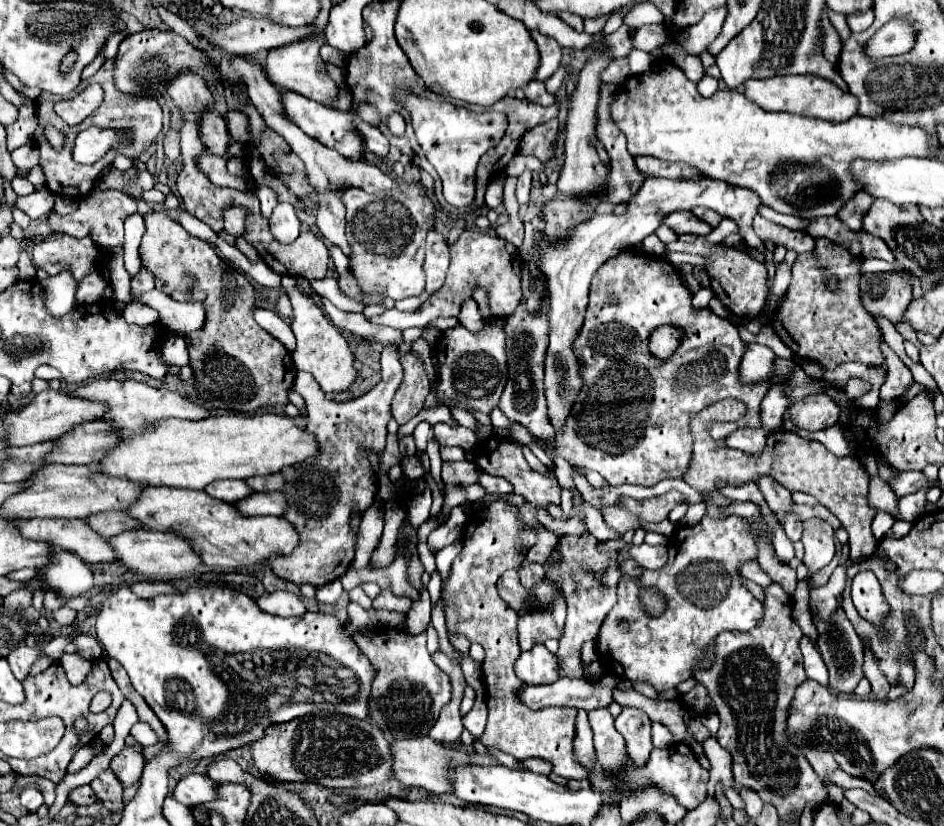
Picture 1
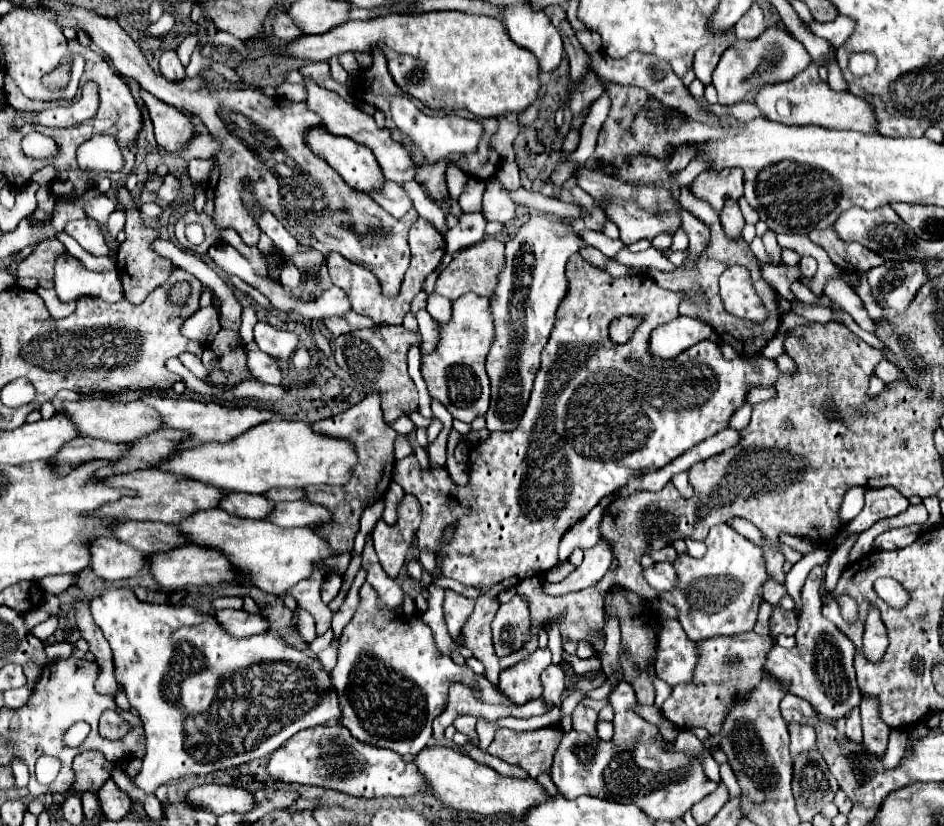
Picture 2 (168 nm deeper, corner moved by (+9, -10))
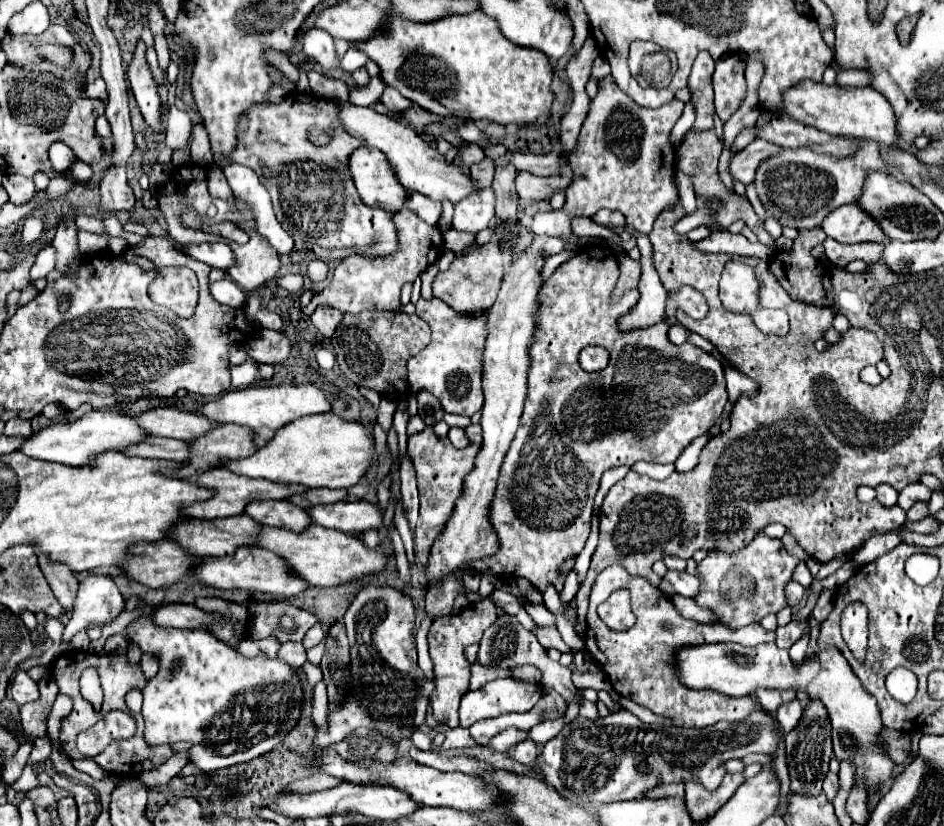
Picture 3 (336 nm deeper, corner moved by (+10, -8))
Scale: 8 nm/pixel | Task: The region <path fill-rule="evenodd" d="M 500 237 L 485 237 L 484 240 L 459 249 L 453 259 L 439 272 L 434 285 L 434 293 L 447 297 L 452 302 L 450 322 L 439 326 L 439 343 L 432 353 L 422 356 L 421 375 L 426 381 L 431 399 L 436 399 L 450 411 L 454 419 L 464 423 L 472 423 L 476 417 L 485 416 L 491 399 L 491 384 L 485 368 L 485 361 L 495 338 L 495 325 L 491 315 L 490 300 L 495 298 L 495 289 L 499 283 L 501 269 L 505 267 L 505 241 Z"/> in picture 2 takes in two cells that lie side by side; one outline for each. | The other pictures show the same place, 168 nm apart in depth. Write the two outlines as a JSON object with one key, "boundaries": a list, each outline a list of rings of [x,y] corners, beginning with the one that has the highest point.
{"boundaries":[[[[485,237],[484,240],[471,247],[459,249],[456,254],[453,254],[454,258],[450,265],[439,272],[433,294],[447,297],[451,302],[469,292],[488,297],[488,300],[495,298],[501,269],[505,267],[505,241],[504,239],[498,241],[499,239],[500,237]]],[[[476,292],[466,293],[452,302],[450,322],[439,326],[439,343],[432,353],[422,356],[421,375],[426,381],[431,399],[436,399],[450,411],[454,419],[464,423],[472,423],[476,417],[485,416],[491,399],[491,384],[485,368],[485,361],[495,338],[495,325],[491,315],[488,297]]]]}

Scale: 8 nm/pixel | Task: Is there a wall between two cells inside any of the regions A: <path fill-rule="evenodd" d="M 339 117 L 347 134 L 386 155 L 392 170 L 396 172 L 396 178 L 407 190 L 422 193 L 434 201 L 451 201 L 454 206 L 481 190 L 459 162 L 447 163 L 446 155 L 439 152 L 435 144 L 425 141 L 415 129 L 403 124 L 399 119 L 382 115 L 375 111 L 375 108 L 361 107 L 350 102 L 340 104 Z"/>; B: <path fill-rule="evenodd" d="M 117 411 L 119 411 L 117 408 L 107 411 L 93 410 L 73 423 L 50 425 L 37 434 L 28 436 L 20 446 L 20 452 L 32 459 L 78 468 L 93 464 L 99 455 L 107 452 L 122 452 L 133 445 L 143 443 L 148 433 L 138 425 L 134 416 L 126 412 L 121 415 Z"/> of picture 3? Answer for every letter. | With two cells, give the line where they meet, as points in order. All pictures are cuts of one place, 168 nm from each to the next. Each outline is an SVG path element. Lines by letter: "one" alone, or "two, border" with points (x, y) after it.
A: one
B: one

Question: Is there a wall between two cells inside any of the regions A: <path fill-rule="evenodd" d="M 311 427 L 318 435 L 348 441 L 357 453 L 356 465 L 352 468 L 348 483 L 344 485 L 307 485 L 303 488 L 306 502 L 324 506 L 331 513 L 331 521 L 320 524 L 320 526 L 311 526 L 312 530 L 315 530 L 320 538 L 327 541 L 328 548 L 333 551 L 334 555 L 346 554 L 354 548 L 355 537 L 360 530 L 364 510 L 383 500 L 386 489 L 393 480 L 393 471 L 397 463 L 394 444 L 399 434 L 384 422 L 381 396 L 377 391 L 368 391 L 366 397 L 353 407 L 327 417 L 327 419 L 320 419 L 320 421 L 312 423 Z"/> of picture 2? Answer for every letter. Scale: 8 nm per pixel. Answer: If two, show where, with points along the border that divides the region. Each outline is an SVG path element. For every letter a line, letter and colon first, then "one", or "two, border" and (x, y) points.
A: one

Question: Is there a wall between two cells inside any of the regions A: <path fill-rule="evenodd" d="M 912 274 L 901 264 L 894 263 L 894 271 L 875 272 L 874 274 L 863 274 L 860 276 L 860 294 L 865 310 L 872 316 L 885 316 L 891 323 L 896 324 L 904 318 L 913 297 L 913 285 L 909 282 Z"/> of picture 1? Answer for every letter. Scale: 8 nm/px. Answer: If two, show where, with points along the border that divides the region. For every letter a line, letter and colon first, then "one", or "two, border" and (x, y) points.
A: one

